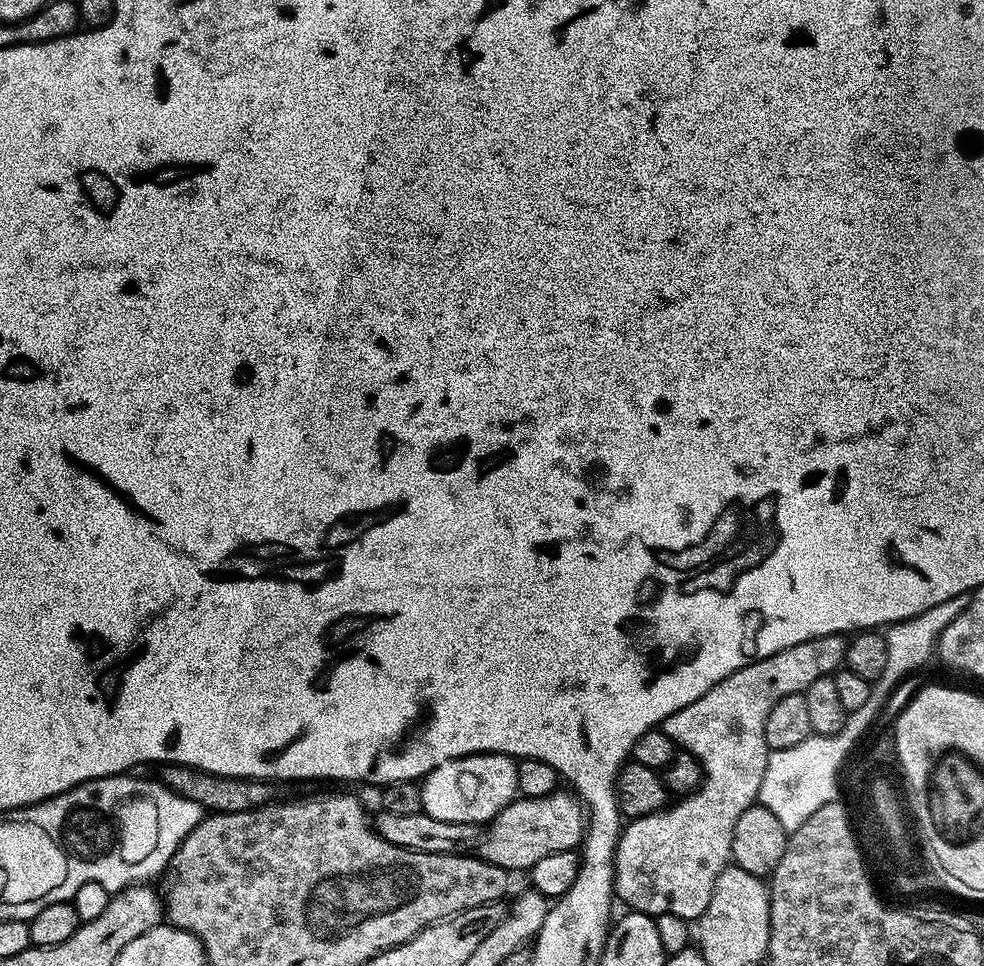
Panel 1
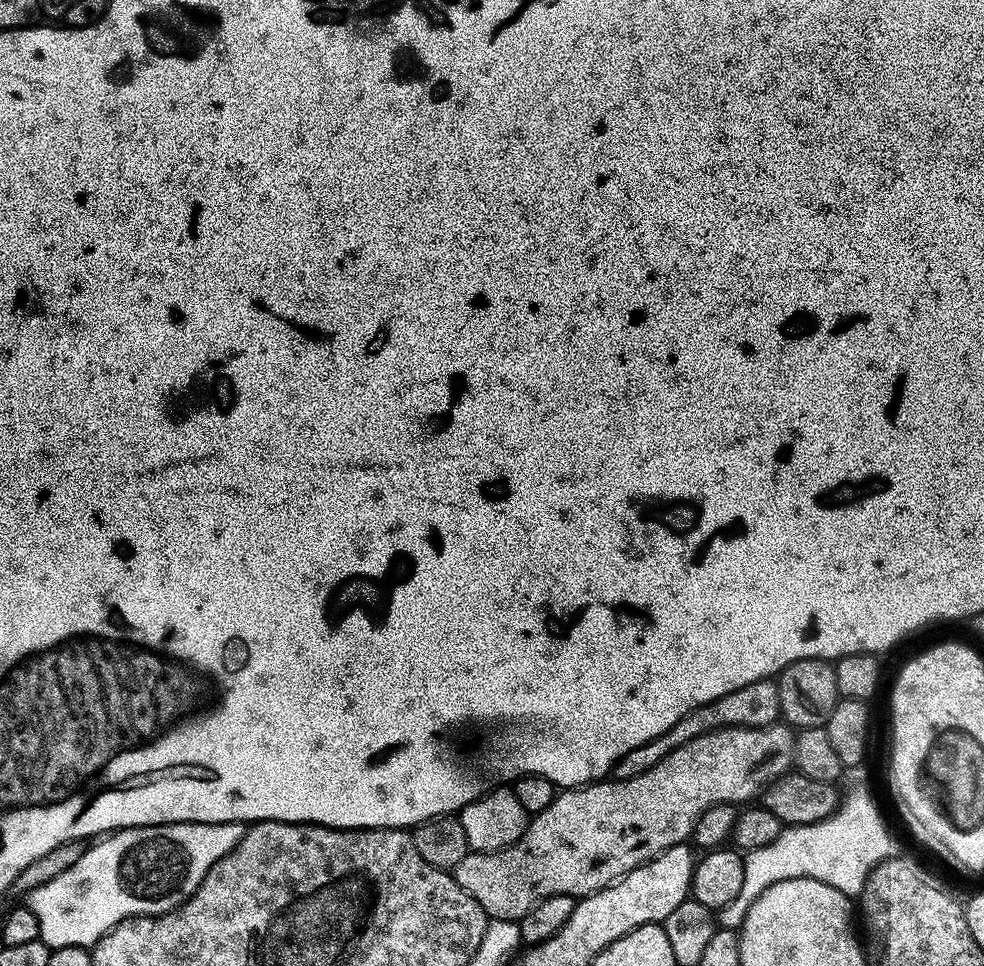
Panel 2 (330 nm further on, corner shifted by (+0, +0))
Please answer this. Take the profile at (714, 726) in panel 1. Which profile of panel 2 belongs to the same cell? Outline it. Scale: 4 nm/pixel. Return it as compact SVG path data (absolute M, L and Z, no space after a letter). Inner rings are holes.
M771 679L750 682L750 686L730 690L730 694L726 694L706 706L695 708L690 714L686 714L678 722L674 722L674 726L670 726L670 730L666 734L640 746L640 752L630 750L630 754L626 754L616 764L615 771L620 774L645 772L647 768L653 768L655 764L662 762L662 758L666 758L666 754L678 750L678 746L698 738L714 728L768 728L780 719L780 699L776 684Z

